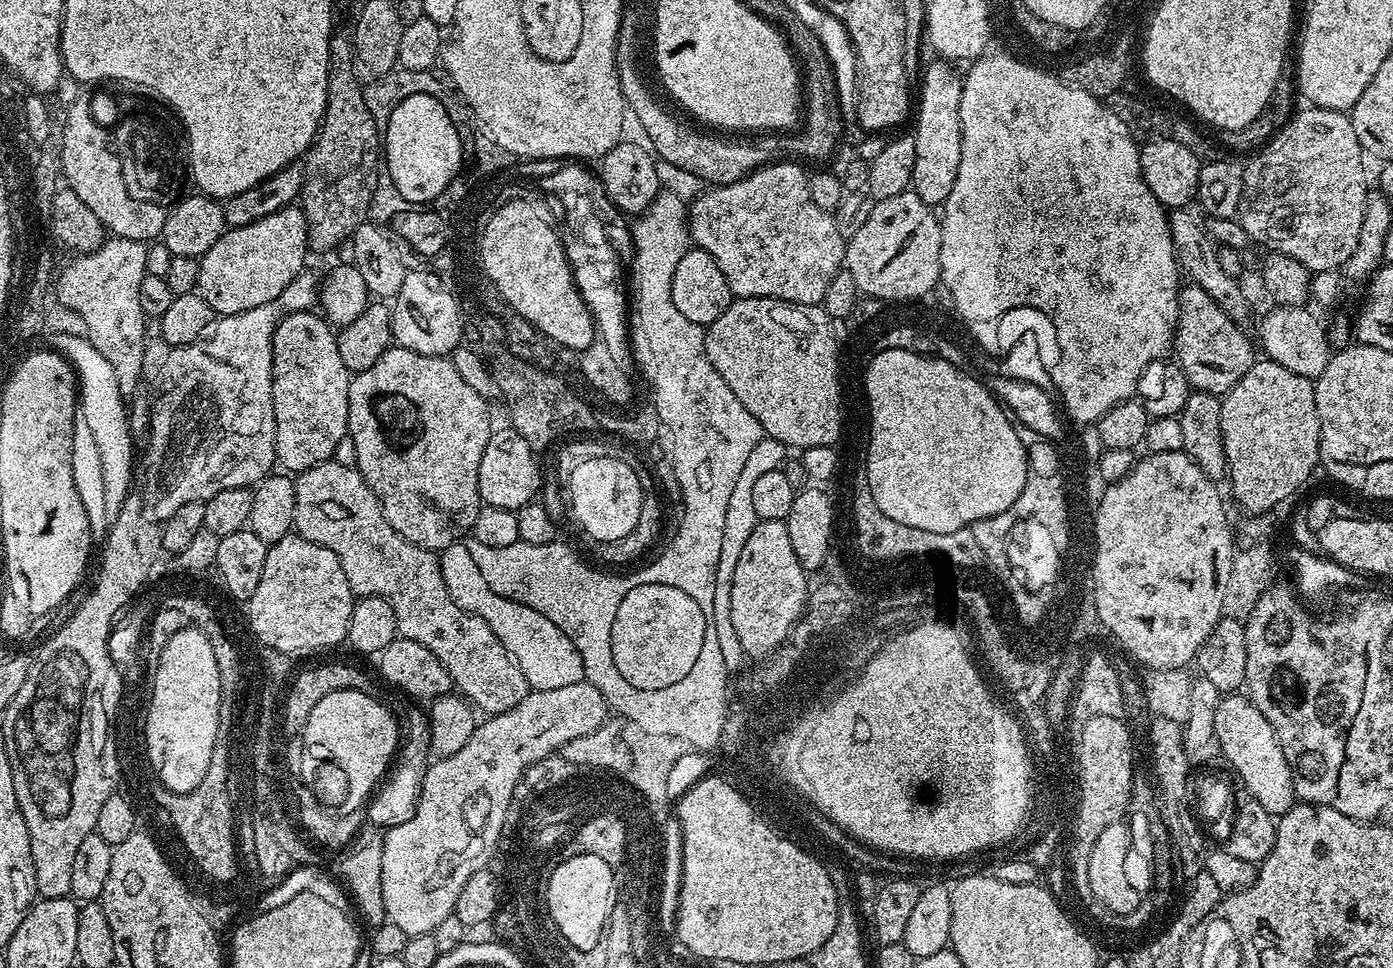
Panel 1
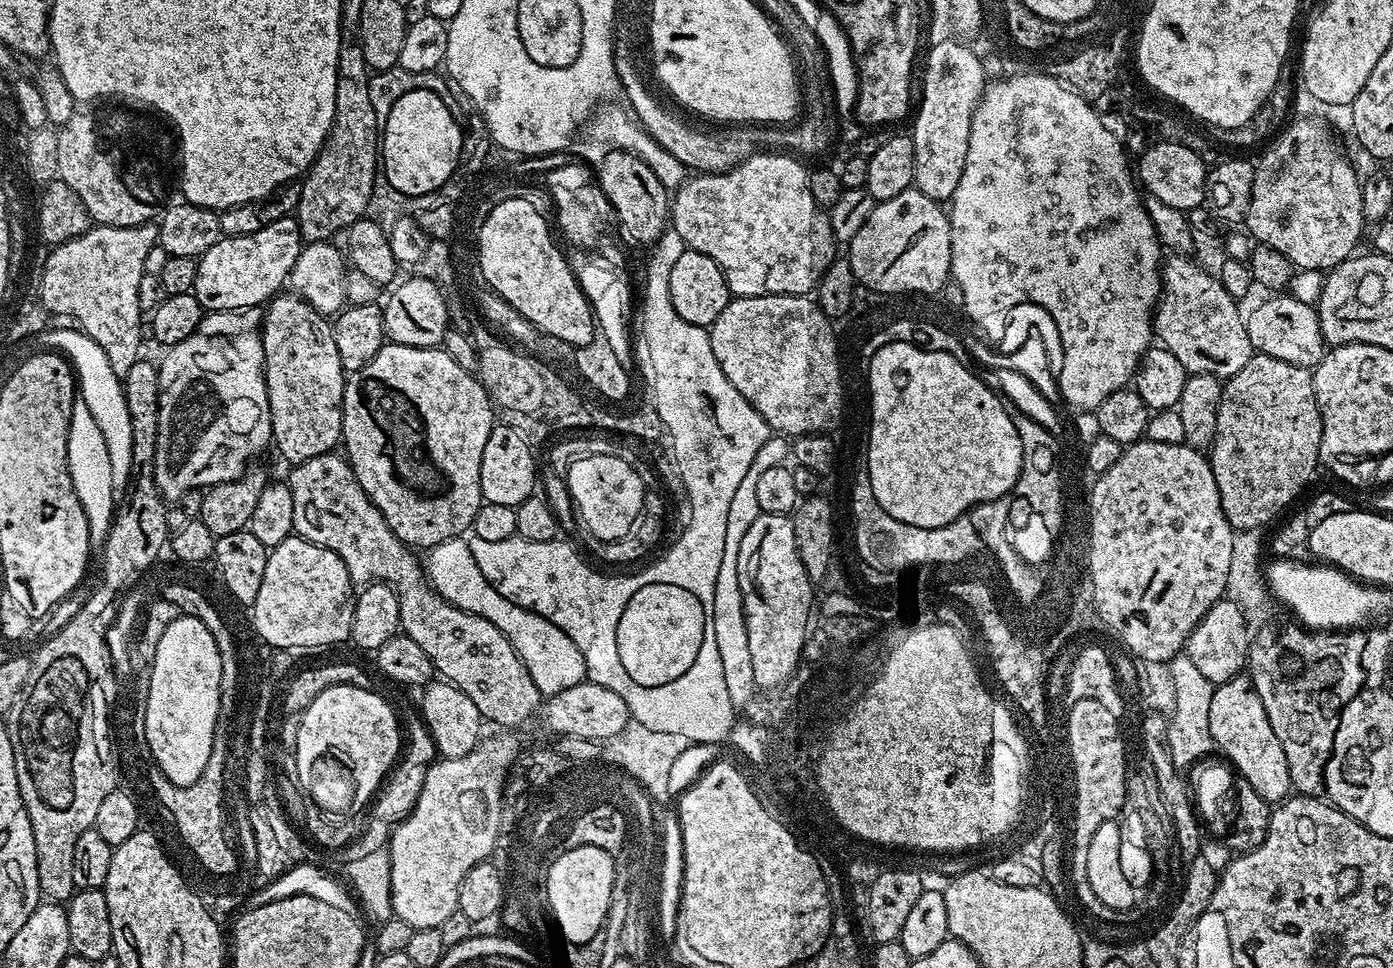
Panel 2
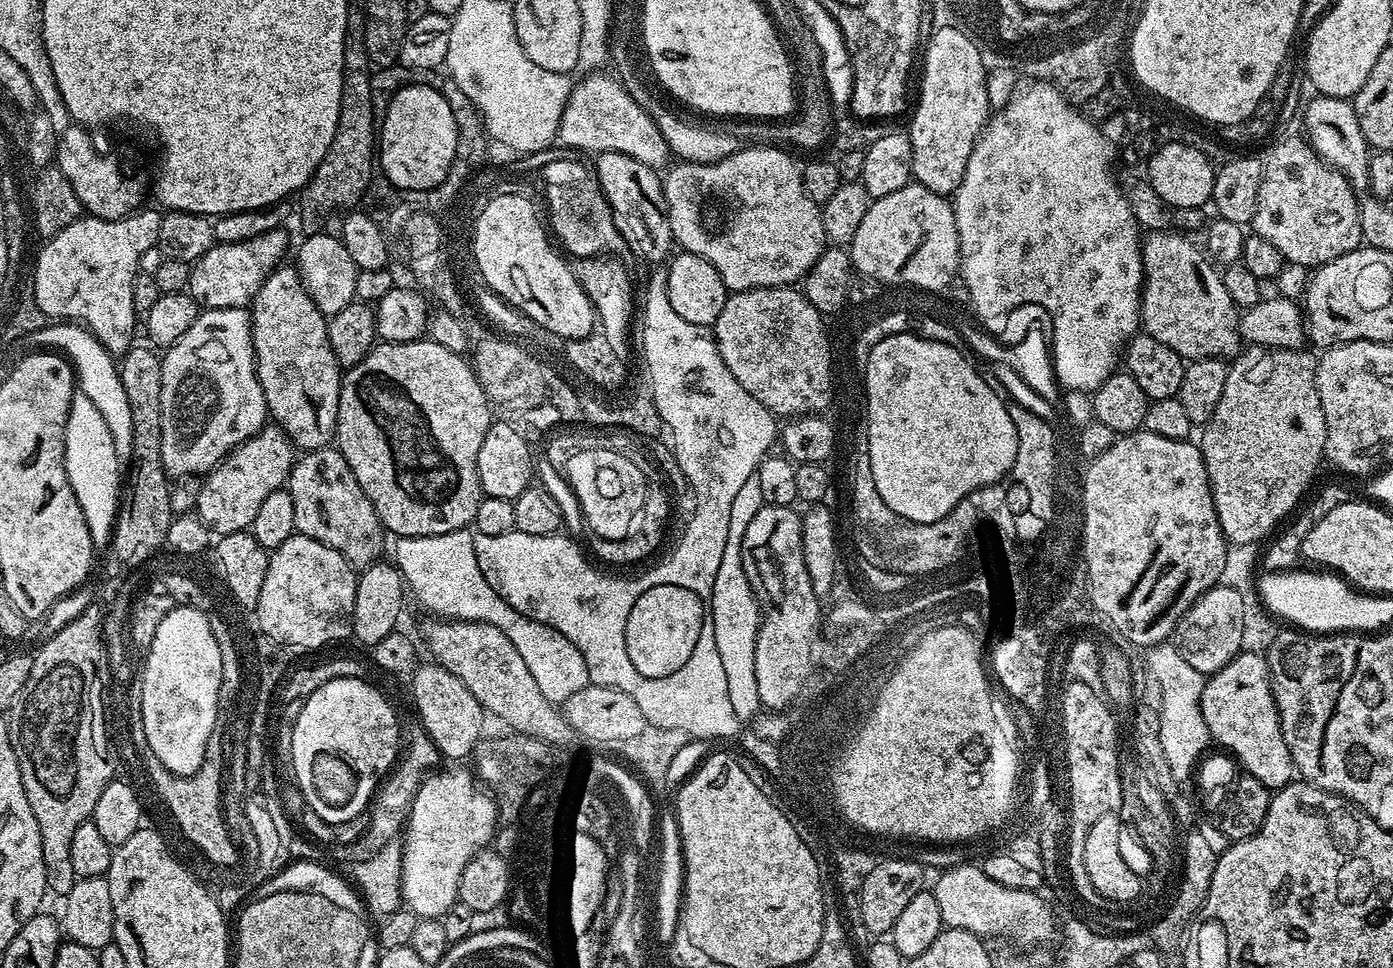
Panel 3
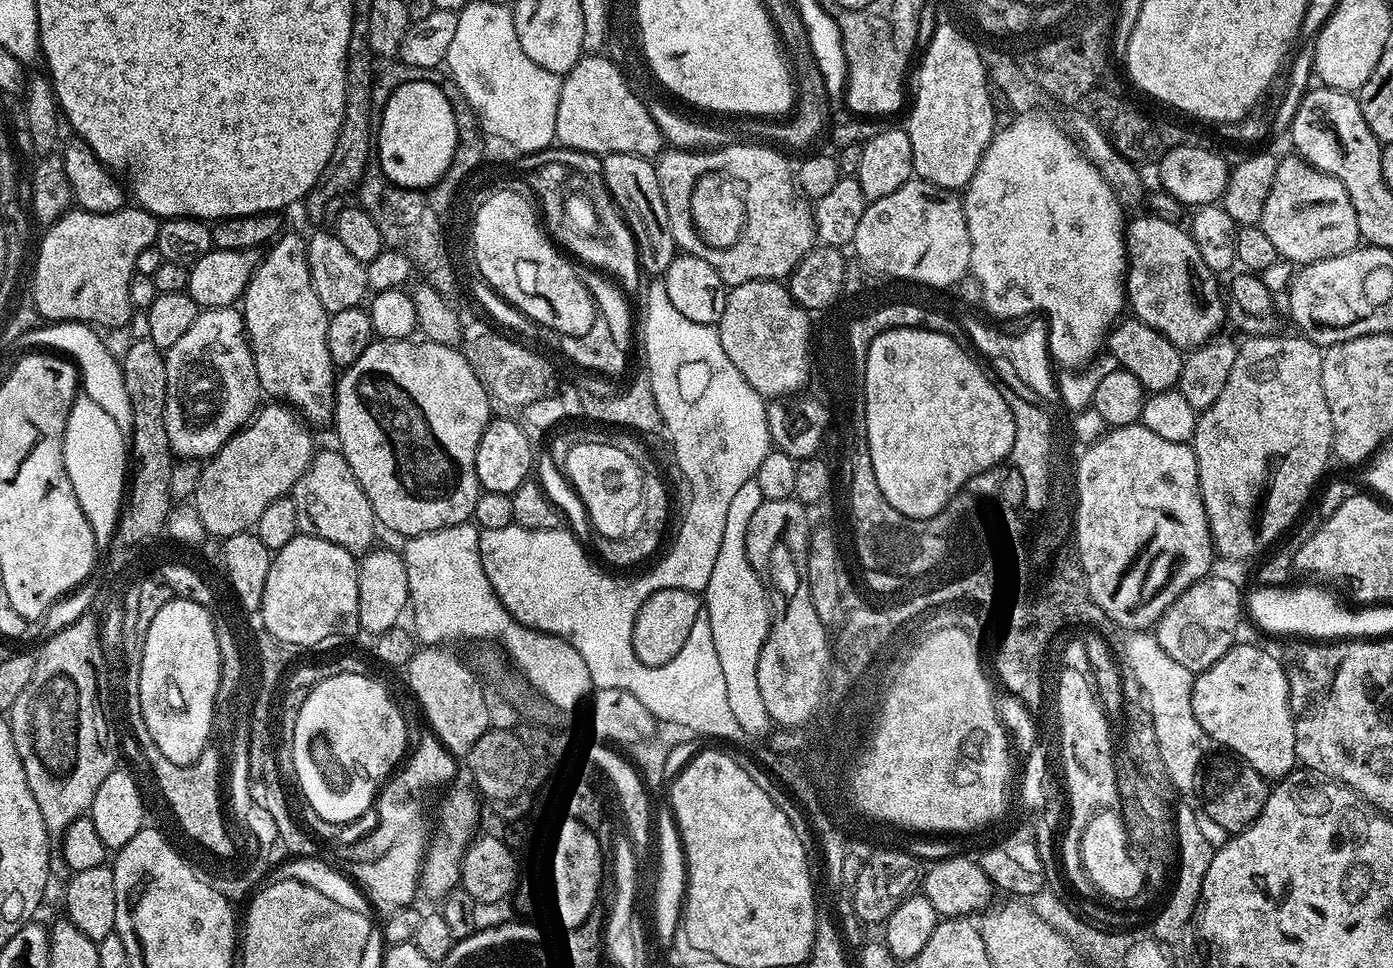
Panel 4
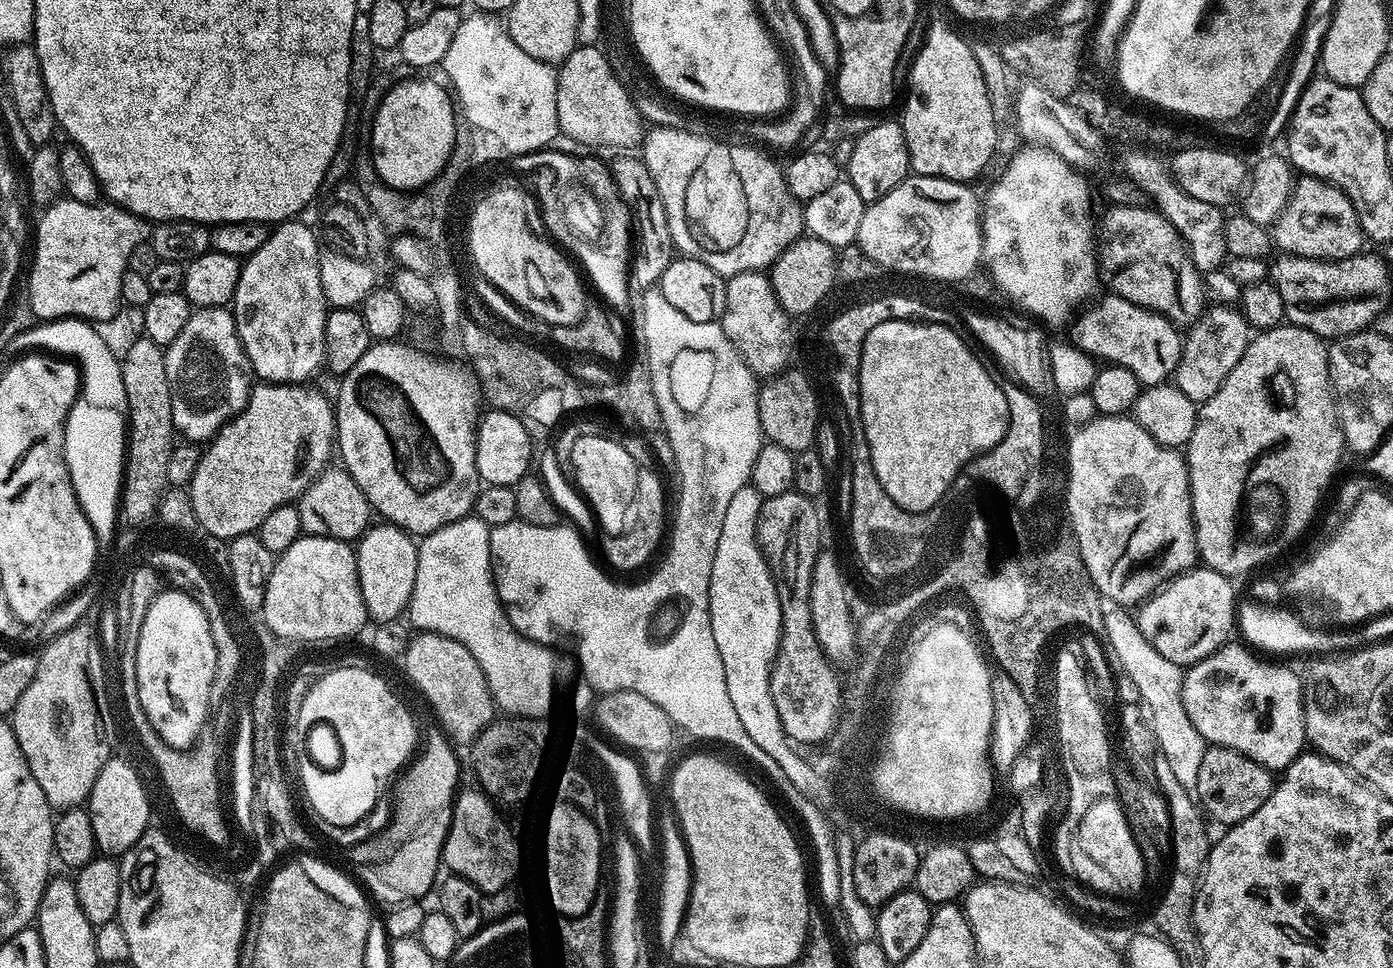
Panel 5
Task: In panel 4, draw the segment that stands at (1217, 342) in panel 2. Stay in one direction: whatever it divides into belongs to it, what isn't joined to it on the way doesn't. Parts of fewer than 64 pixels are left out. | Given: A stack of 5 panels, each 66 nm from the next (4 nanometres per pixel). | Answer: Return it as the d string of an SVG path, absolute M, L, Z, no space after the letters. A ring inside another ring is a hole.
M1151 214L1143 215L1137 220L1129 219L1124 234L1128 251L1127 307L1130 312L1132 308L1133 317L1142 318L1146 326L1162 333L1175 348L1201 348L1226 323L1217 273L1202 262L1202 254L1198 254L1198 246L1187 227L1164 222Z

